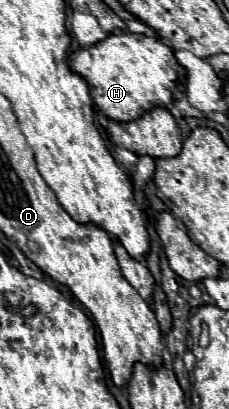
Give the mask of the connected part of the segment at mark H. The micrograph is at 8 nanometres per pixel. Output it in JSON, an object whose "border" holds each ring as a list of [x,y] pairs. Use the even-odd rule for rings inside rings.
{"border":[[[129,31],[107,35],[103,41],[91,47],[83,47],[71,53],[69,67],[87,81],[95,105],[109,119],[121,123],[133,121],[155,107],[167,107],[173,101],[173,89],[179,81],[179,69],[183,69],[183,65],[175,59],[173,49],[161,39],[135,35]]]}

